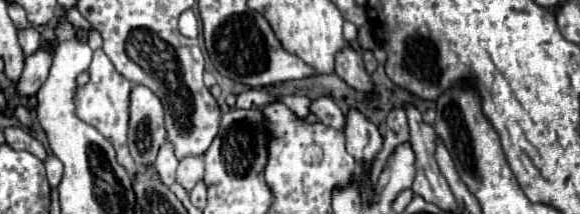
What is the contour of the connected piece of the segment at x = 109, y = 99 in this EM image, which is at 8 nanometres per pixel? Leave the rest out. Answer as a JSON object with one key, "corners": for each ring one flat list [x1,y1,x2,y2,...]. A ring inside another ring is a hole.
{"corners":[[102,49,94,51,88,73,90,73,90,81,78,89,80,103,76,103,76,115,82,121,86,121,88,125,96,127,108,141,112,141,112,145,116,149,116,159,120,161,120,165,126,167,128,173,136,173,136,165,134,165,128,145,126,145,126,131,129,126,129,95,132,83,114,69,112,61,108,61,108,57]]}

